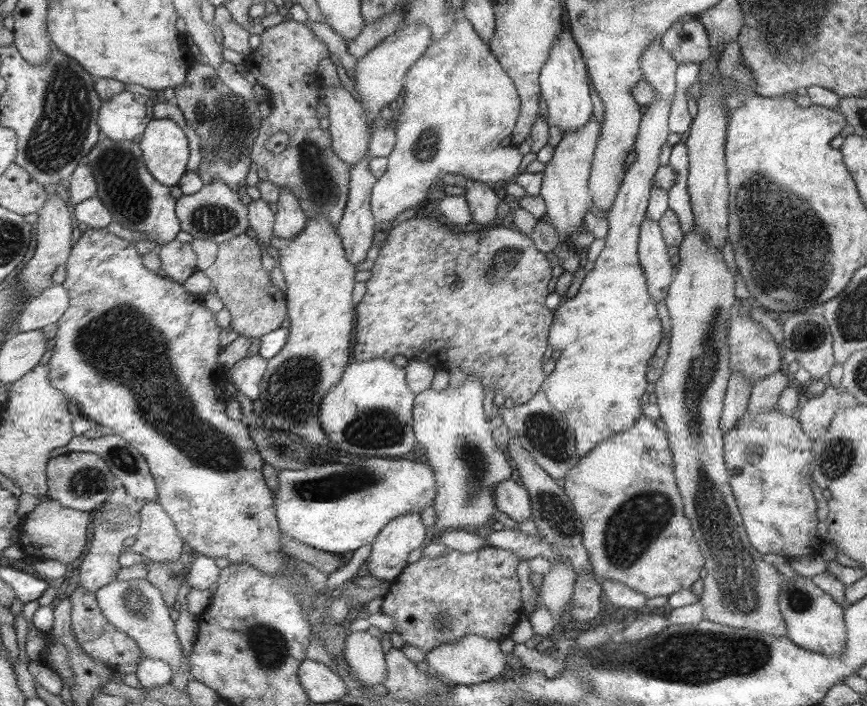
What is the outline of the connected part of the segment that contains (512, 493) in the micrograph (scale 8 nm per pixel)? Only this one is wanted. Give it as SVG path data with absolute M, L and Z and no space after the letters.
M512 479L501 481L493 488L494 498L496 498L497 511L506 514L513 522L519 526L529 522L531 518L532 504L529 504L527 492L515 484Z

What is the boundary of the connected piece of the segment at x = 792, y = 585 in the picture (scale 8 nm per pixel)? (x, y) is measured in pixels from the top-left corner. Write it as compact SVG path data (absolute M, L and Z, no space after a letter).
M795 574L795 579L781 582L779 594L780 613L785 621L785 637L811 652L828 656L840 656L845 649L847 632L843 626L843 610L831 600L831 595L825 594L812 579Z

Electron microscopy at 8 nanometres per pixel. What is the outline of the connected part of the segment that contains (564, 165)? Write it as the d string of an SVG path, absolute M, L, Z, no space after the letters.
M595 116L589 117L587 124L581 129L565 131L556 143L553 156L545 164L542 181L538 195L544 200L545 214L548 222L553 226L555 232L559 234L559 244L564 243L567 237L576 232L581 224L581 216L585 208L589 206L589 173L593 162L593 150L595 150L595 140L597 140L597 120Z

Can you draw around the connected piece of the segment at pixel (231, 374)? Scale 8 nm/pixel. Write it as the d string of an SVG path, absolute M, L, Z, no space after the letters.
M259 355L244 356L231 370L226 370L226 379L234 380L234 388L254 401L259 396L261 377L268 360Z

